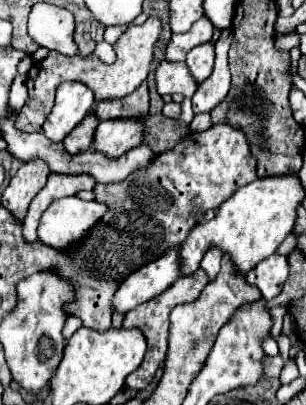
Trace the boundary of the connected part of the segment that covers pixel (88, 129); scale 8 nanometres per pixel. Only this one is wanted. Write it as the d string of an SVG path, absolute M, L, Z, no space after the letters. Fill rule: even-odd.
M86 115L84 121L72 133L68 133L68 139L62 141L64 143L64 149L70 155L78 155L78 153L88 151L88 147L92 145L92 135L94 135L96 125L98 125L96 115Z

